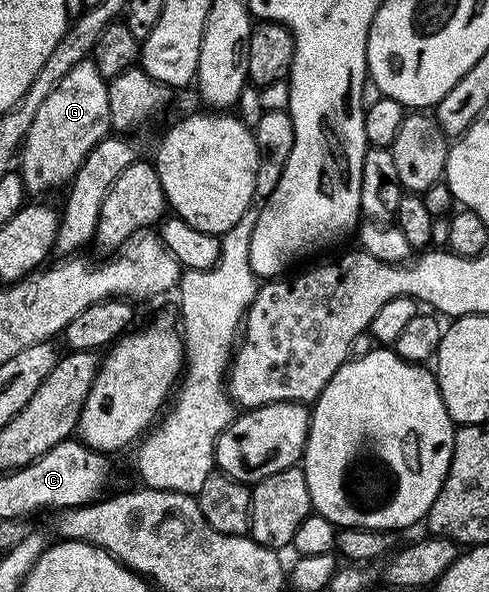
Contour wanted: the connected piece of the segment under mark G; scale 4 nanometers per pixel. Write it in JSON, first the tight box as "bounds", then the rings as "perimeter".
{"bounds":[18,60,111,198],"perimeter":[[[80,60],[57,82],[56,89],[44,96],[38,114],[34,114],[18,157],[25,193],[32,195],[33,192],[36,195],[33,197],[44,198],[55,188],[71,185],[90,150],[106,139],[111,128],[108,81],[98,74],[95,60]]]}

